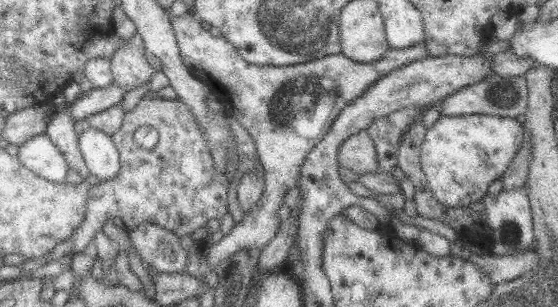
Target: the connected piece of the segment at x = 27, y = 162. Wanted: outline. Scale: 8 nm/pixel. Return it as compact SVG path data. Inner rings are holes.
M36 135L18 147L17 159L36 176L50 182L65 181L68 165L46 135Z

